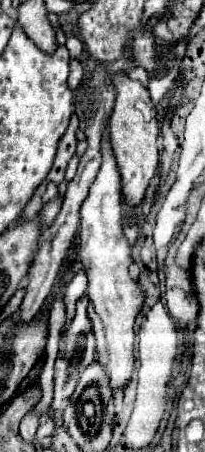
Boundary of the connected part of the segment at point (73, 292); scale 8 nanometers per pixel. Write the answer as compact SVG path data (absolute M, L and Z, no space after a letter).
M79 271L79 273L69 281L69 285L65 287L65 297L63 297L63 301L65 301L67 321L65 321L65 325L63 325L63 331L67 331L69 321L75 317L75 305L77 305L77 301L85 295L85 287L87 287L87 281L85 281L83 271Z

